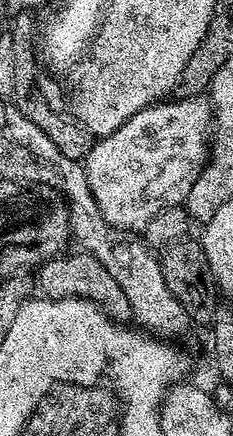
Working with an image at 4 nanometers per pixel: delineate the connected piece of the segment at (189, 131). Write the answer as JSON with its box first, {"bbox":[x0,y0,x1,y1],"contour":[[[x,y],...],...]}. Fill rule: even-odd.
{"bbox":[85,96,213,230],"contour":[[[202,96],[174,100],[153,104],[148,109],[133,115],[117,131],[113,131],[107,137],[98,138],[85,158],[89,191],[93,191],[93,199],[97,199],[101,215],[105,215],[105,219],[114,229],[146,230],[147,224],[158,213],[182,206],[193,183],[201,175],[203,166],[207,163],[209,134],[213,129],[210,104]]]}

